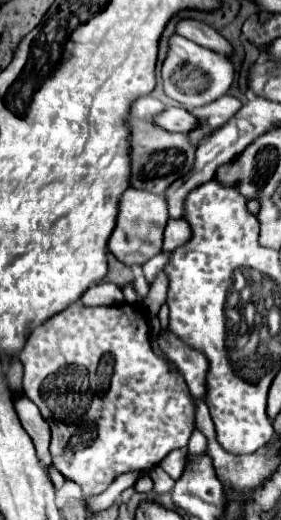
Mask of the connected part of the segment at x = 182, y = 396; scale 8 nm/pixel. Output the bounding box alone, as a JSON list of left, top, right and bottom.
[18,303,194,497]

